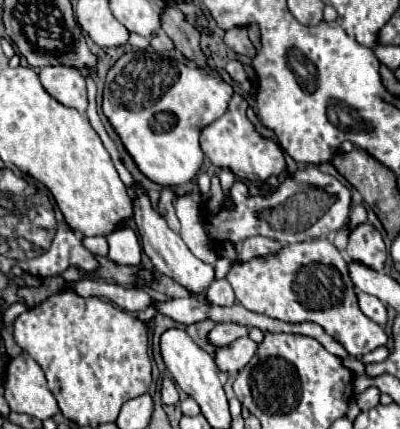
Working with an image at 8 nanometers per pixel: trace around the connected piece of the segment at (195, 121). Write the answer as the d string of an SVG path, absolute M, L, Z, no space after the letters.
M131 51L119 57L119 61L107 73L103 91L103 113L117 129L125 149L131 153L141 173L159 185L175 187L191 181L197 175L205 159L199 145L201 127L211 125L227 111L231 95L233 87L221 77L219 71L213 71L209 67L189 67L185 63L175 63L171 57L153 51Z

